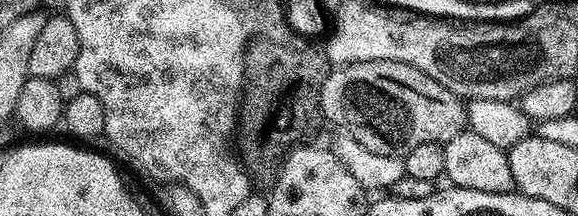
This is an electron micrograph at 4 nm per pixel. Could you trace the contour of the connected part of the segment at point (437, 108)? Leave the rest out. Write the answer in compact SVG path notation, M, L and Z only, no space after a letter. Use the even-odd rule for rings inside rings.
M393 60L352 62L332 69L323 81L323 102L326 102L327 115L333 120L332 127L353 136L361 148L369 148L369 152L377 152L381 156L403 158L421 144L442 144L453 140L453 136L457 136L467 126L464 99L449 92L449 88L437 84L437 80L425 76L425 72Z

